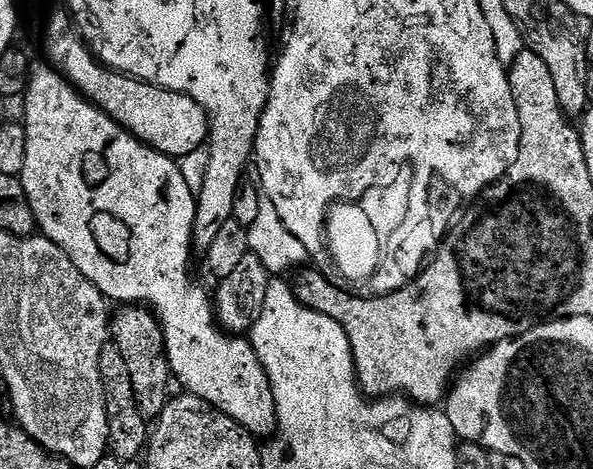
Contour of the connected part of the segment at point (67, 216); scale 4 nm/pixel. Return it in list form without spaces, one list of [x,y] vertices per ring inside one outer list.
[[[44,64],[44,66],[32,65],[30,67],[27,76],[27,88],[21,98],[22,102],[23,118],[21,117],[21,124],[25,128],[27,143],[25,144],[25,168],[21,175],[21,181],[23,183],[23,194],[27,197],[28,204],[31,205],[31,211],[42,237],[48,238],[53,244],[57,244],[64,250],[69,256],[69,260],[73,260],[75,267],[102,292],[104,298],[115,304],[142,304],[153,311],[160,328],[163,330],[163,348],[167,351],[167,363],[171,365],[174,381],[176,383],[179,381],[186,393],[205,400],[210,406],[217,408],[225,416],[232,418],[237,424],[241,424],[256,439],[263,440],[273,435],[276,428],[273,388],[269,384],[269,376],[265,372],[257,352],[252,348],[250,341],[246,337],[228,336],[224,333],[219,323],[215,320],[213,302],[209,297],[208,291],[206,294],[191,279],[191,274],[187,271],[187,265],[191,262],[191,254],[193,255],[191,237],[193,236],[195,199],[197,196],[193,192],[189,192],[189,184],[185,184],[185,176],[181,176],[178,161],[170,158],[168,154],[157,152],[152,146],[146,146],[139,138],[134,138],[124,126],[116,124],[105,111],[98,110],[94,104],[88,102],[50,64]]]

